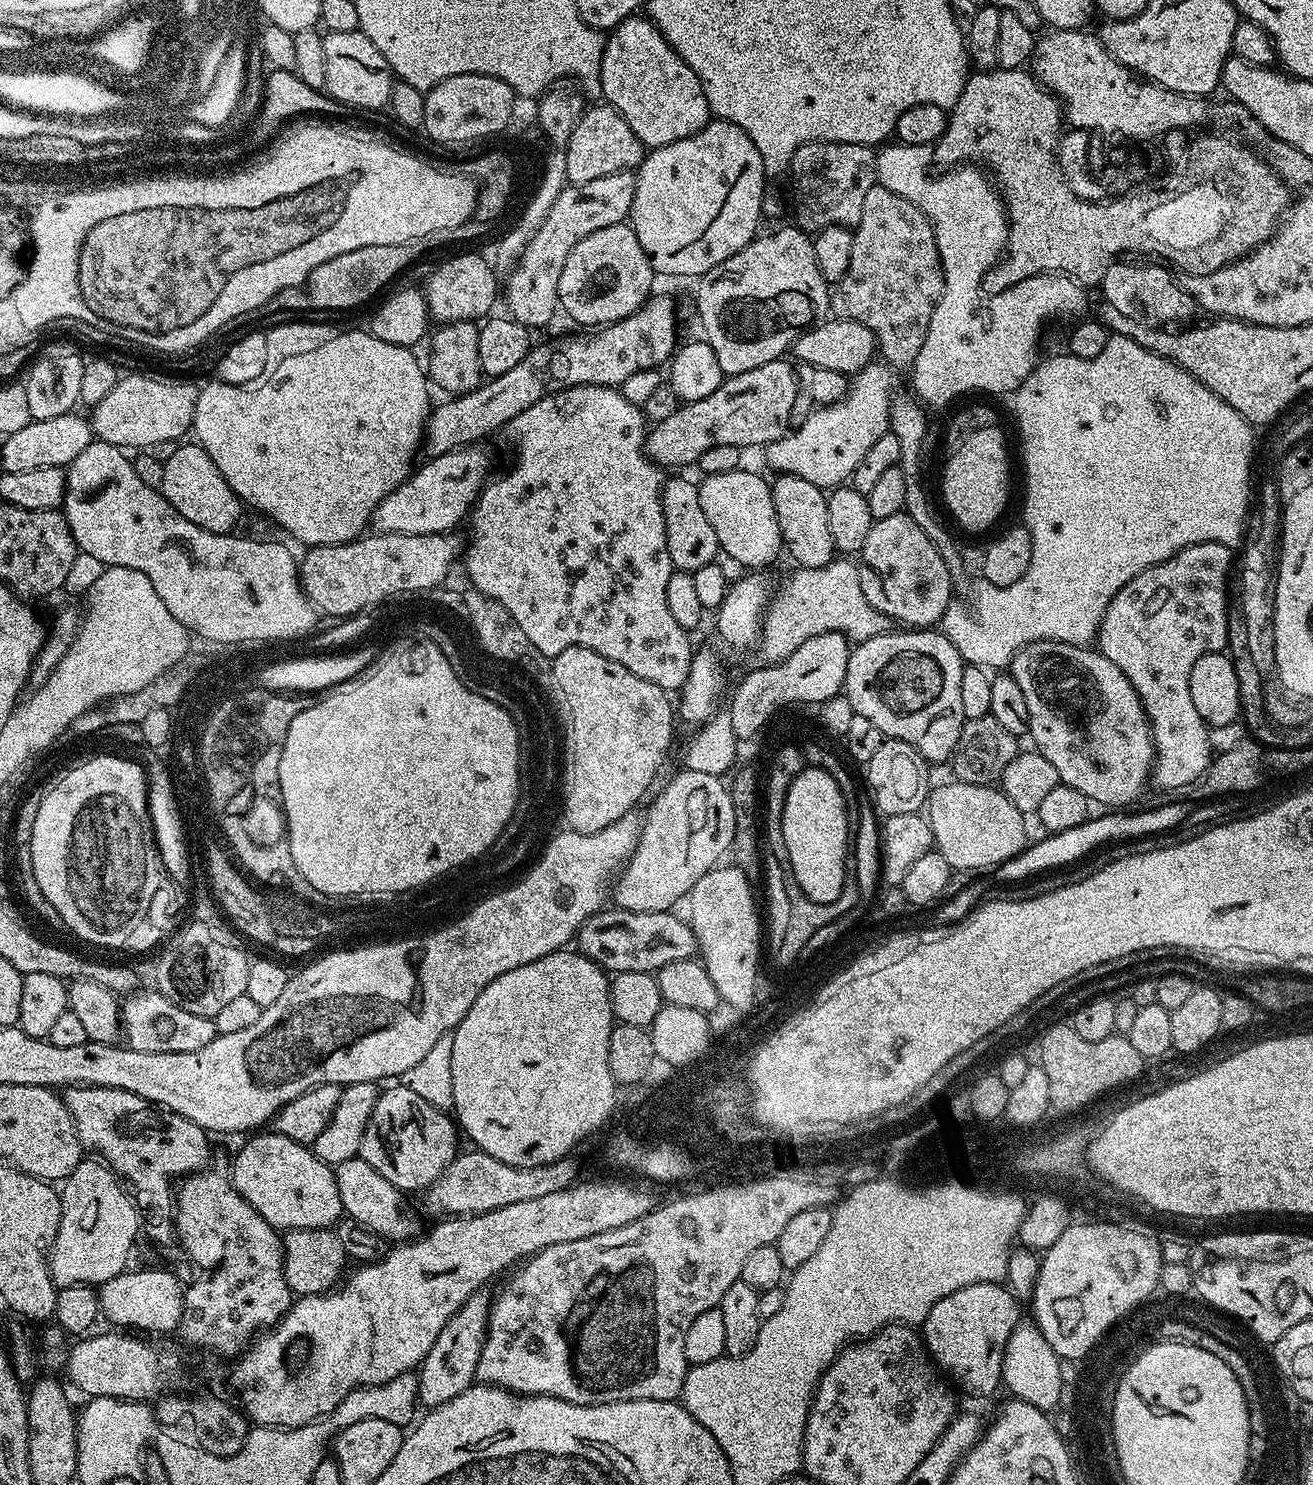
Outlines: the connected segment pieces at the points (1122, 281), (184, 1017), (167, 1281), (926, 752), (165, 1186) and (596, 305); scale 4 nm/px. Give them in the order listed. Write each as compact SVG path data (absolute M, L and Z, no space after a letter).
M1128 260L1114 261L1103 275L1100 290L1102 290L1105 303L1114 306L1116 310L1127 316L1137 315L1136 306L1140 306L1150 314L1160 312L1166 314L1167 320L1165 321L1170 324L1180 324L1194 318L1192 316L1198 310L1196 300L1182 284L1179 285L1174 280L1165 265L1154 262L1154 265L1146 266L1124 261Z
M158 990L151 991L137 991L123 1001L122 1036L127 1047L147 1052L185 1052L199 1050L216 1037L218 1033L213 1017L190 1014L190 1010L182 1010L182 1006L170 1002L170 998Z
M140 1268L137 1272L132 1271L126 1270L122 1274L110 1278L110 1282L99 1285L100 1311L103 1319L105 1321L108 1319L112 1323L109 1325L115 1326L117 1329L132 1329L140 1334L148 1334L144 1332L175 1333L179 1329L182 1310L184 1309L185 1285L183 1283L180 1284L179 1278L174 1273L167 1272L164 1268Z
M893 630L859 641L849 651L843 695L848 697L853 713L874 722L874 726L882 730L885 738L901 740L914 746L914 750L918 750L918 754L922 754L926 761L951 761L965 722L962 714L962 670L966 666L964 659L939 630L900 631L904 632Z
M81 1084L65 1087L62 1099L76 1124L81 1149L88 1151L89 1148L92 1151L89 1153L103 1160L117 1177L126 1181L142 1213L143 1235L148 1235L156 1244L173 1243L176 1221L172 1176L183 1178L209 1167L211 1160L208 1159L212 1156L209 1133L177 1112L168 1112L168 1120L163 1120L153 1105L138 1094L130 1094L130 1090Z
M631 223L606 226L602 230L594 230L594 234L586 234L574 250L566 258L566 266L562 266L562 278L558 278L559 307L576 324L592 324L588 326L607 326L625 320L641 308L653 291L652 263L648 261L646 250L638 242Z

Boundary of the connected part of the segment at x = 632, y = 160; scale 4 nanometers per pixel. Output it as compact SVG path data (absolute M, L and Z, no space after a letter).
M603 102L597 104L597 108L589 107L585 111L563 145L569 185L594 182L594 178L606 178L606 174L635 170L646 155L644 144L634 130L626 126L626 118Z

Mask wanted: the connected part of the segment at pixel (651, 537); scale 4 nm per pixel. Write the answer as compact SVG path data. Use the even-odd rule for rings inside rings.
M583 384L577 388L565 388L563 392L553 392L544 396L530 410L522 410L518 418L508 425L507 435L512 435L516 443L516 468L508 472L501 480L493 479L484 485L484 490L470 513L472 520L472 545L467 545L462 556L462 565L472 579L471 587L488 595L494 602L500 603L510 612L510 617L522 628L523 633L534 642L542 654L554 657L567 648L589 648L602 658L617 660L630 674L654 682L654 686L672 694L684 687L690 674L694 647L688 641L689 633L670 615L670 606L666 606L666 582L673 574L670 550L666 546L666 518L662 514L660 489L664 487L665 473L648 459L644 451L646 439L646 417L643 407L623 396L619 387L594 386Z

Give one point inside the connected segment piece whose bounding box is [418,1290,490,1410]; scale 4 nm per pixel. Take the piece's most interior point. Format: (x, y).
(449, 1368)

